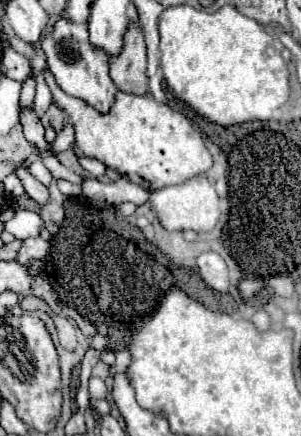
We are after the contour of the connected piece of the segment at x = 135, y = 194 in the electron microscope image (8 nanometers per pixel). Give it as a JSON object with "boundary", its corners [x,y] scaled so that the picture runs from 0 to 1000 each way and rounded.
{"boundary":[[[402,406],[375,420],[336,420],[322,411],[282,411],[276,420],[276,447],[322,475],[375,470],[389,475],[409,461],[435,461],[449,470],[482,470],[495,438],[468,424],[449,424],[422,415],[422,406]]]}

